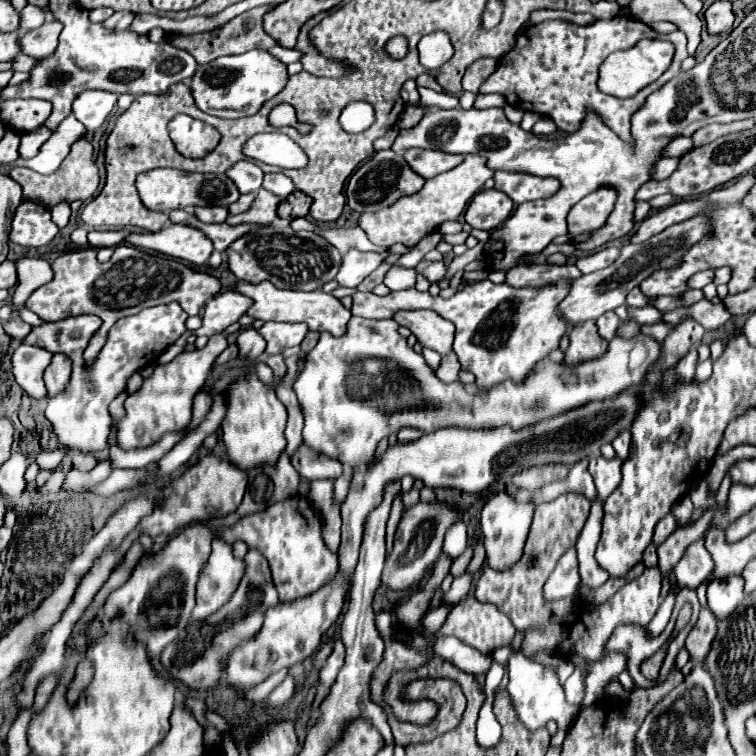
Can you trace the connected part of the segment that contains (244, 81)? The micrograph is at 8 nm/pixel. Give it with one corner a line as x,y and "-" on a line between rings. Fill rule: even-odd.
250,50
238,56
224,56
212,64
204,64
192,78
192,96
196,106
212,116
238,119
256,114
266,100
274,98
288,82
286,64
268,50
-
248,110
248,112
244,112

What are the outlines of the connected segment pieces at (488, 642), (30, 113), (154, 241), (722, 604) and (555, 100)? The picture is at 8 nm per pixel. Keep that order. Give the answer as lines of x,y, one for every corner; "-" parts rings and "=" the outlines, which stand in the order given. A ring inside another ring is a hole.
464,596
458,604
454,604
452,612
446,618
446,622
436,632
436,636
456,636
458,640
462,640
464,644
476,648
482,654
490,654
500,646
510,644
514,634
516,634
516,628
510,622
510,618
504,616
504,612
500,612
494,604
478,602
474,596
=
8,100
2,104
2,120
6,126
18,128
18,132
36,130
50,116
52,104
46,100
=
172,224
164,226
160,232
154,234
138,234
130,232
126,236
126,244
138,248
150,248
162,252
172,258
188,260
190,264
204,264
212,254
212,240
194,226
188,224
=
726,576
722,580
712,580
708,584
708,608
718,620
730,616
742,600
744,600
742,576
=
632,16
596,20
594,24
588,24
588,26
578,26
564,20
546,20
518,34
516,46
504,56
504,60
498,62
498,68
480,86
480,92
504,94
510,106
548,116
554,120
558,130
568,132
568,134
580,130
588,112
596,112
610,130
614,130
622,140
628,140
632,114
644,106
648,94
662,88
668,80
672,80
680,72
680,64
686,56
688,52
686,52
684,32
676,30
670,34
660,34
-
642,38
662,38
662,40
670,40
676,46
678,56
672,70
662,74
656,82
652,82
644,90
640,90
634,98
622,100
622,98
600,92
596,88
598,68
606,60
606,56
612,54
614,50
630,48

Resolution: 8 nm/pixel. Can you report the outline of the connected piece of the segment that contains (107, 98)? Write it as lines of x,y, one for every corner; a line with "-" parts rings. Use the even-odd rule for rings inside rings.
84,90
74,102
74,116
86,126
86,130
98,130
112,112
118,94
106,90

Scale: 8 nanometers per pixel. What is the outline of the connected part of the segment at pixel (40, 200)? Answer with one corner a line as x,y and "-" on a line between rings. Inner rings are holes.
80,138
72,144
72,150
68,154
68,158
62,162
62,166
54,172
54,174
38,174
34,170
28,168
12,168
10,170
10,178
16,180
22,190
24,190
24,200
36,202
36,204
44,204
46,208
52,208
60,202
72,202
72,200
88,200
92,198
92,194
96,192
98,184
100,184
100,174
98,174
98,166
96,166
96,154
94,148
90,144
90,140

